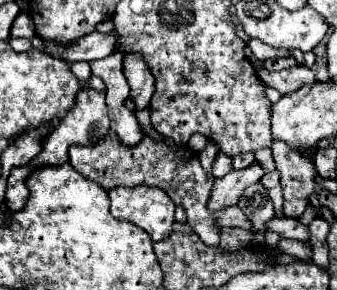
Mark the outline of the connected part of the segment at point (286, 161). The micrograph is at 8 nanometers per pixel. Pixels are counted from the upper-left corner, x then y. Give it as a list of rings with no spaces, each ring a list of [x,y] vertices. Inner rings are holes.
[[[273,140],[271,150],[277,170],[281,172],[281,188],[285,198],[283,216],[299,218],[315,192],[315,164],[311,158],[299,154],[299,150],[287,150],[283,142]]]

